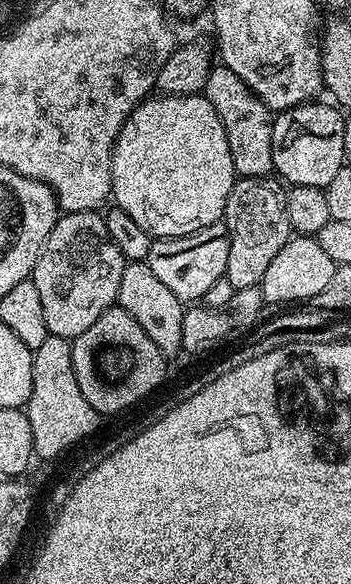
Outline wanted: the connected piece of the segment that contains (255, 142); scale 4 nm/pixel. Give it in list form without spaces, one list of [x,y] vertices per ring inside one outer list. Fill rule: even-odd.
[[[220,64],[210,69],[203,93],[225,126],[234,171],[243,178],[272,175],[274,115],[265,107],[263,100],[255,97],[251,88],[247,88],[247,84],[243,84],[243,80],[239,80],[239,76],[231,72],[231,68]]]

